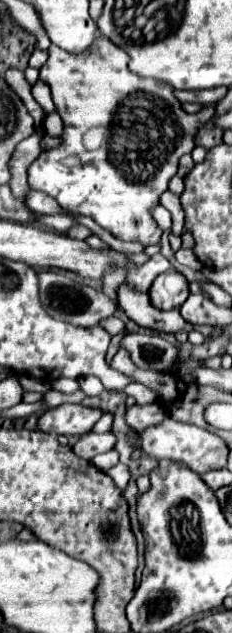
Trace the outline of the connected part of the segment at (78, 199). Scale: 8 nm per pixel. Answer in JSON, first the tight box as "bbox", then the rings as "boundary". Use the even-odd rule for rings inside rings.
{"bbox":[29,37,215,245],"boundary":[[[103,37],[95,39],[95,47],[87,51],[87,55],[71,55],[61,47],[51,45],[49,59],[41,67],[39,79],[51,87],[51,95],[57,105],[57,113],[65,123],[65,131],[59,147],[41,153],[29,165],[29,187],[45,191],[59,203],[63,211],[71,215],[91,217],[97,225],[121,241],[139,241],[141,245],[159,243],[161,229],[153,221],[151,209],[159,205],[161,193],[167,189],[169,179],[177,173],[179,157],[193,151],[195,133],[207,119],[213,117],[215,105],[203,105],[203,109],[195,115],[185,113],[173,95],[173,87],[131,73],[127,67],[127,53]],[[93,127],[105,127],[107,137],[99,149],[89,151],[83,145],[83,135]]]}

